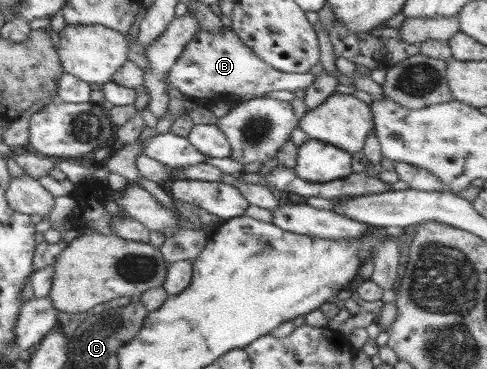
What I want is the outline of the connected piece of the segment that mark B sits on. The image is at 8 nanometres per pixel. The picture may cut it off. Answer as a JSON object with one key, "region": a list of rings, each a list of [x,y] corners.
{"region":[[[224,27],[224,31],[222,31],[220,35],[212,35],[212,33],[208,33],[208,31],[202,29],[198,31],[198,33],[192,37],[190,43],[186,44],[181,57],[167,74],[167,79],[170,80],[170,84],[178,89],[178,91],[182,92],[183,95],[194,97],[197,99],[199,105],[210,107],[220,101],[226,101],[226,99],[230,99],[232,103],[236,104],[263,97],[263,95],[266,95],[269,91],[293,92],[296,91],[296,89],[306,89],[314,83],[316,70],[302,74],[275,71],[272,69],[272,66],[268,66],[258,59],[254,51],[248,49],[248,47],[238,39],[238,35],[234,33],[230,27]]]}

